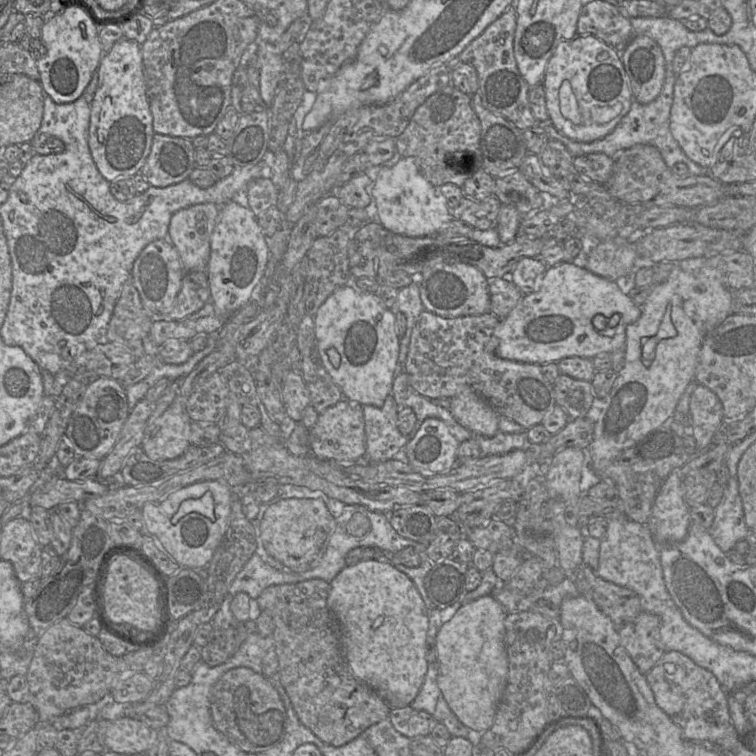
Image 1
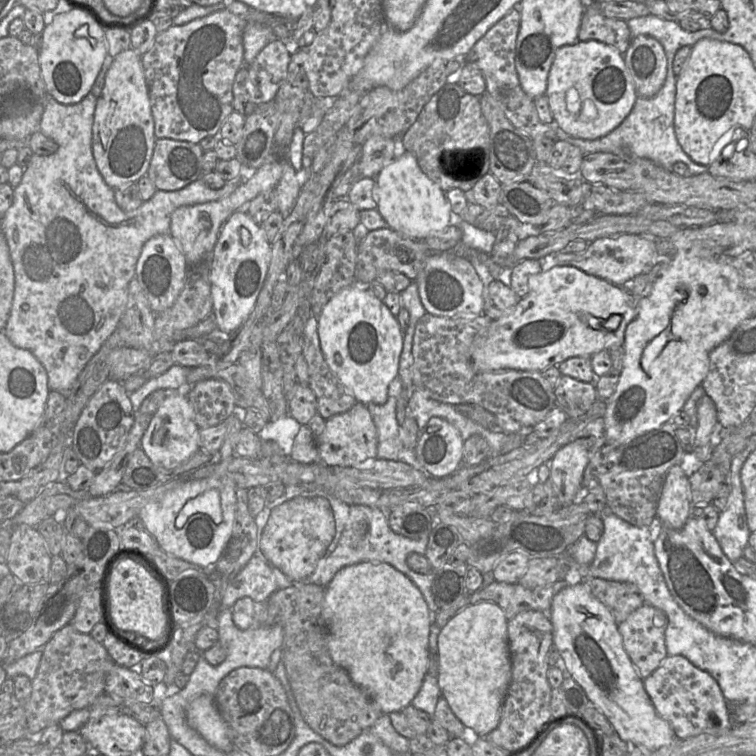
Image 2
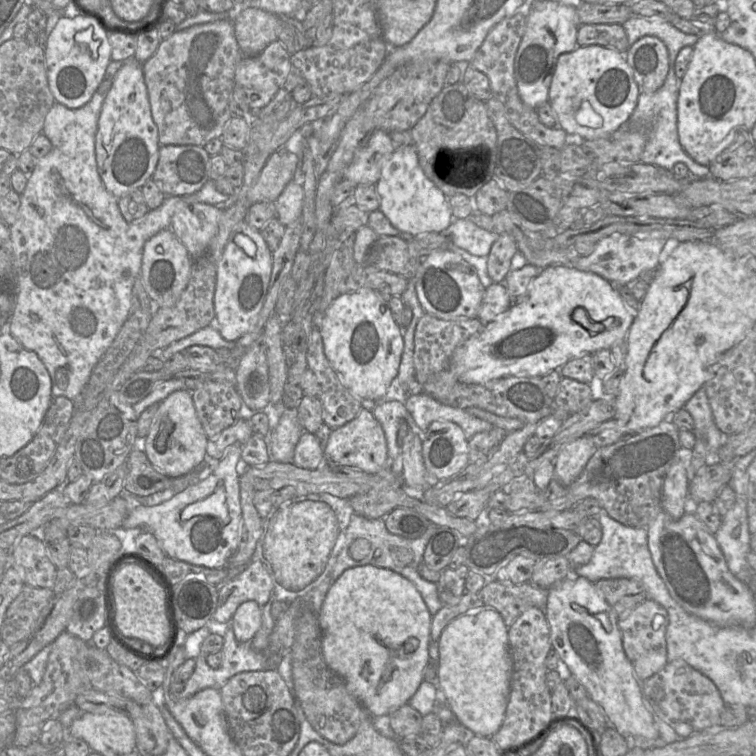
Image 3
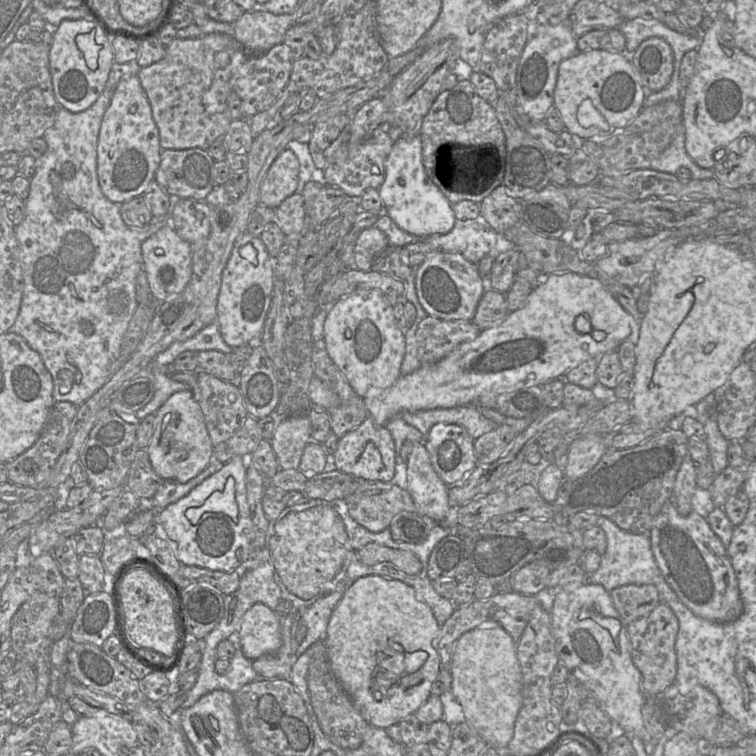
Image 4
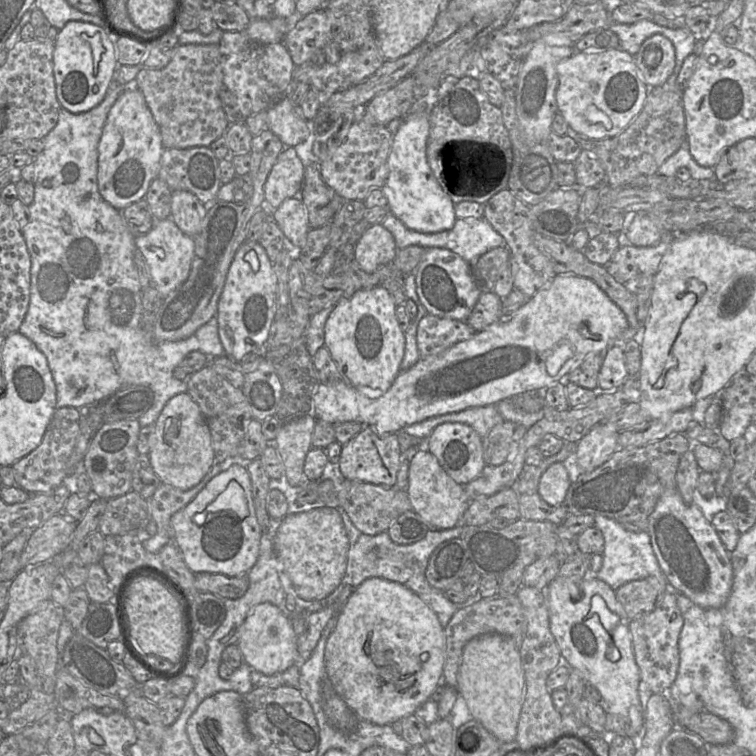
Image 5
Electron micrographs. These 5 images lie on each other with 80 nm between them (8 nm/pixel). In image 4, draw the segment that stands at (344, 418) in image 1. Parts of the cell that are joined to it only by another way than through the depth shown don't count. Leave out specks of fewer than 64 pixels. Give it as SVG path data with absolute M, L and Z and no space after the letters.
M369 415L357 428L339 438L333 457L337 470L356 479L391 482L394 478L396 467L394 440L388 429L376 424Z

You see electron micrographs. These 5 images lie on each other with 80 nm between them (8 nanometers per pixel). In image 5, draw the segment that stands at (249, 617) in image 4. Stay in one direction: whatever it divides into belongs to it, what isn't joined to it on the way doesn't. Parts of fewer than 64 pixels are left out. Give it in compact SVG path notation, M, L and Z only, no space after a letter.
M268 602L255 606L247 616L239 631L238 647L244 662L267 676L281 673L298 661L297 636L289 618Z

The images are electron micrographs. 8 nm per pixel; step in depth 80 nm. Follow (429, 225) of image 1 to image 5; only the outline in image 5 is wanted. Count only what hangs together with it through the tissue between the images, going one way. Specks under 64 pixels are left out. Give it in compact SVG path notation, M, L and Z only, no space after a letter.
M410 112L403 117L403 122L395 135L388 156L388 175L382 192L387 199L387 208L407 228L421 233L438 233L453 228L456 220L455 204L438 184L429 166L426 156L427 141L430 132L429 112Z

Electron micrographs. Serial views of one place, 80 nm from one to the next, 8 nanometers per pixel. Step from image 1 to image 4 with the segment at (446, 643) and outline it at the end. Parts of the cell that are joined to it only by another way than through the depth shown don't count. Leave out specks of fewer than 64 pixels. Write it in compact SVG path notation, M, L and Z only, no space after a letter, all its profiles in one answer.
M496 622L465 632L452 656L451 691L471 724L488 746L506 751L522 706L522 673L511 635Z

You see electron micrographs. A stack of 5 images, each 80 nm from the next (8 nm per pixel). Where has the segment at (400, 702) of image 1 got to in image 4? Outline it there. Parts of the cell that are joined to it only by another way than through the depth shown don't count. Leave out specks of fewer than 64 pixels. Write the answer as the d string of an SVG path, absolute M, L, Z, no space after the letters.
M379 575L363 576L349 585L331 614L324 638L324 644L327 650L331 671L350 697L356 710L368 724L383 729L398 724L410 714L415 713L427 701L431 695L432 685L437 679L441 669L440 657L433 646L433 640L438 636L439 631L440 626L433 612L427 604L419 600L415 589L410 585L400 580Z

